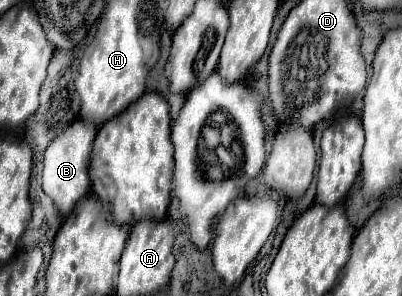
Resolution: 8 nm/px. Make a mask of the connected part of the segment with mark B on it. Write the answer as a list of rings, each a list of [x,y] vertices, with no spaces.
[[[76,120],[72,122],[62,134],[58,134],[44,154],[44,172],[42,172],[42,190],[52,198],[58,214],[64,218],[68,216],[76,202],[88,194],[90,190],[90,178],[88,178],[88,164],[90,164],[90,152],[92,142],[96,138],[96,126],[92,122]]]

